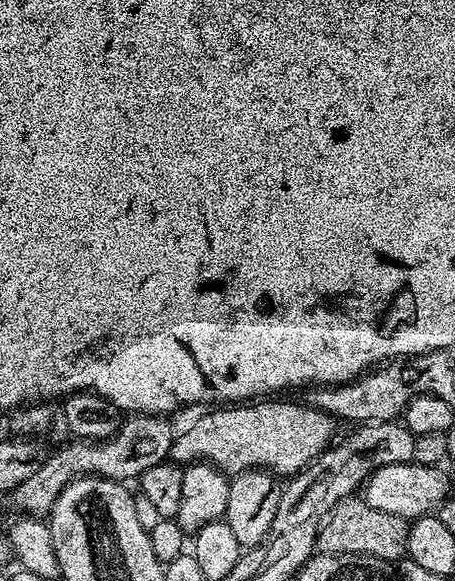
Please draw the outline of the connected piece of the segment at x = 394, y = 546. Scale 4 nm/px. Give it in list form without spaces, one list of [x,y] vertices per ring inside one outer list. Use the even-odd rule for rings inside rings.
[[[346,497],[331,509],[330,515],[319,527],[317,549],[327,555],[371,556],[380,562],[396,562],[405,557],[409,533],[409,521],[399,515],[376,510],[361,497]]]

